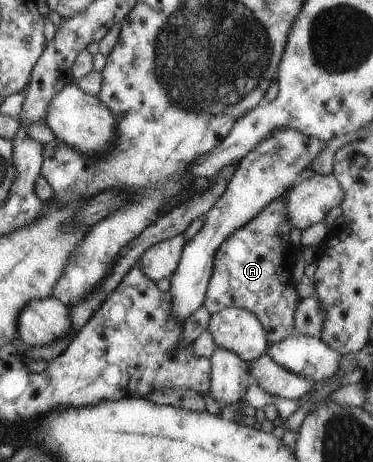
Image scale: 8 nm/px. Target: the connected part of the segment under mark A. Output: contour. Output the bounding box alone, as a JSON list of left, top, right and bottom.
[203,194,299,344]

